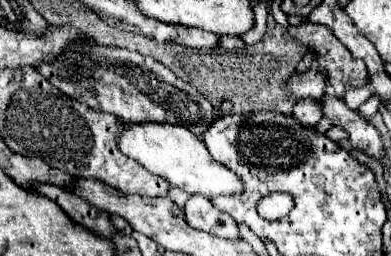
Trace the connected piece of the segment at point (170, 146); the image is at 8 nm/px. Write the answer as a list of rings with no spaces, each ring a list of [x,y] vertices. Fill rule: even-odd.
[[[147,122],[147,124],[129,124],[119,134],[119,150],[125,156],[131,156],[137,160],[141,166],[145,166],[149,172],[161,176],[167,180],[171,186],[181,188],[187,194],[201,194],[207,198],[213,196],[235,196],[241,192],[241,180],[235,172],[229,168],[223,168],[219,162],[211,158],[207,152],[205,144],[201,138],[197,138],[191,130],[179,126],[179,124],[157,124],[157,122]]]

